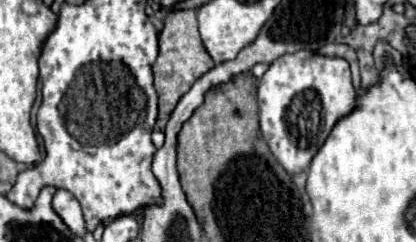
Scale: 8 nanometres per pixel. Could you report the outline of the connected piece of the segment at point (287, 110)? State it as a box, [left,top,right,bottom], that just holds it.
[258,51,356,173]

